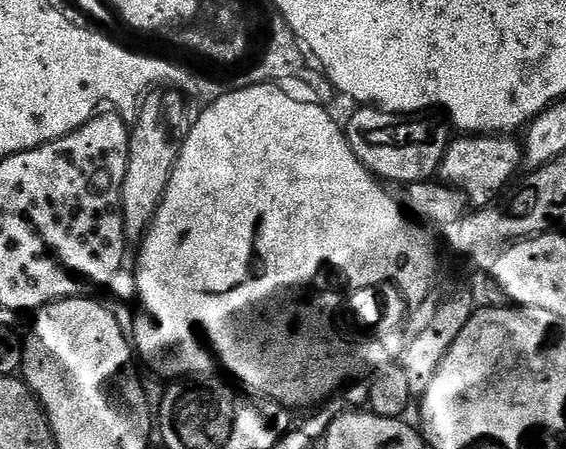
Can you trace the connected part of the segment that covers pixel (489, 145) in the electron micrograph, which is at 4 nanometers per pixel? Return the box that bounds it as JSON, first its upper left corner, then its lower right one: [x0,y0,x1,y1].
[439,133,522,208]

